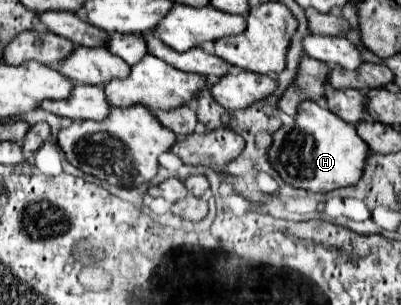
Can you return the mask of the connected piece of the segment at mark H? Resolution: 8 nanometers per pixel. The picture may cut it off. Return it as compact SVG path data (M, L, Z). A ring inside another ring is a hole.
M302 101L292 127L280 127L272 135L268 161L284 183L314 193L328 193L338 187L354 185L360 179L368 145L358 137L354 125L344 123L322 103Z

